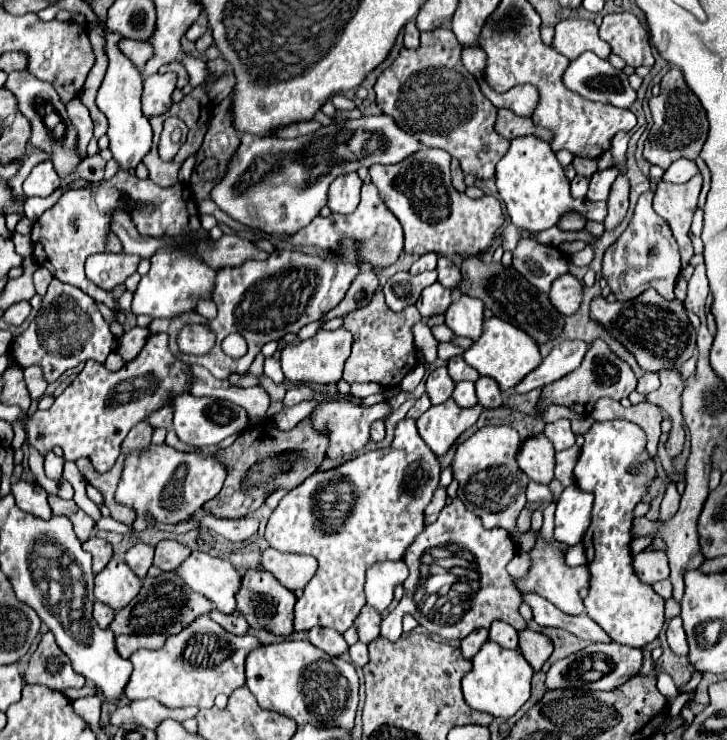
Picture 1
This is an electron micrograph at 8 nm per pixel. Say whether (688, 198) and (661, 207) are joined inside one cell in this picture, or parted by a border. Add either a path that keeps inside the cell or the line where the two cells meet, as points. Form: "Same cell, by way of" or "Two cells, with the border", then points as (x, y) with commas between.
Same cell, by way of (677, 205)

